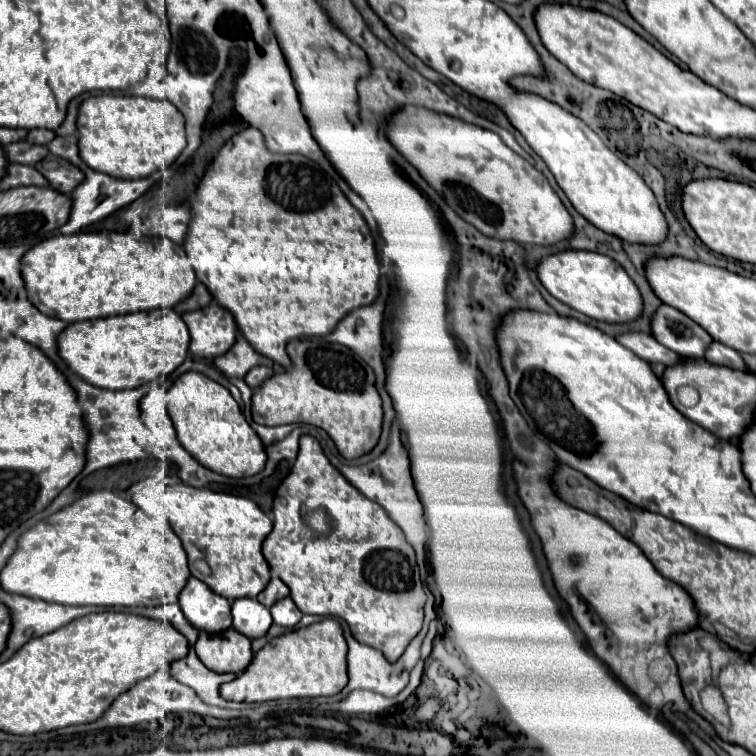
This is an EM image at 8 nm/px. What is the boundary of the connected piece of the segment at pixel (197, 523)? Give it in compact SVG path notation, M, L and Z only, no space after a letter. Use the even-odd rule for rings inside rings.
M176 484L164 486L162 506L174 532L184 544L192 576L208 584L212 592L236 600L244 596L256 598L266 588L270 582L270 566L262 554L262 542L272 532L272 520L254 500L208 488L198 490L188 484ZM198 560L208 564L210 574L202 574L196 568Z

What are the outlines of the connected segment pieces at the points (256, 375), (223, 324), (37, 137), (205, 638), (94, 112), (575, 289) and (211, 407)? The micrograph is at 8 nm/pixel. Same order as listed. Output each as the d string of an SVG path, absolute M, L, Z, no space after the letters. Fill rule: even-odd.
M256 366L256 368L252 368L248 374L246 374L246 384L252 388L252 390L256 390L266 378L270 378L274 374L274 370L272 368L268 368L268 366Z
M216 302L200 310L184 312L182 320L190 330L190 352L198 358L216 358L228 352L236 342L236 320Z
M38 128L38 130L30 130L28 132L28 138L32 144L48 144L56 138L56 132L54 130L46 130L46 128Z
M228 628L220 634L200 632L194 648L200 660L204 660L206 668L212 668L214 672L240 674L248 668L254 656L252 642L234 628Z
M102 94L92 96L80 106L78 148L82 160L114 178L146 178L152 172L170 166L186 148L184 114L168 100L140 96Z
M582 250L552 254L538 266L538 278L554 298L594 320L602 320L608 324L634 322L644 310L644 300L634 280L616 260L604 254Z
M186 372L168 390L158 384L152 384L152 392L164 398L182 446L202 466L230 478L254 476L264 470L268 460L264 444L252 430L252 426L246 422L238 402L232 398L228 388L210 380L204 374Z

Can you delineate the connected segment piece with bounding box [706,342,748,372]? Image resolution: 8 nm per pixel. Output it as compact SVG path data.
M714 342L708 350L706 350L706 360L710 362L710 364L716 364L716 366L728 366L728 368L732 368L732 370L748 370L748 366L746 366L746 362L742 360L742 356L736 352L736 350L732 350L732 348L728 348L728 346L724 346L724 344L720 344L720 342Z

